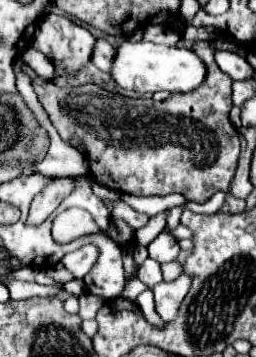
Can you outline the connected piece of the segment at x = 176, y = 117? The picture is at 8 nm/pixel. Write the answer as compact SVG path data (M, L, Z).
M222 35L214 43L200 41L192 47L192 51L200 53L200 57L204 57L204 63L208 65L208 81L204 81L204 85L200 85L200 89L194 89L192 93L172 93L166 101L160 103L154 99L128 99L92 83L80 87L56 87L50 81L38 79L36 73L27 65L23 66L23 71L32 79L32 87L44 111L50 115L50 121L60 133L60 137L68 141L68 137L78 135L84 141L86 157L90 161L90 171L94 175L92 179L96 183L118 193L132 193L132 195L180 193L186 197L186 201L206 203L216 191L226 191L226 193L230 191L230 181L236 173L238 155L240 155L238 131L230 121L232 79L224 71L216 69L216 61L212 61L212 49L240 51L240 47L228 35Z

